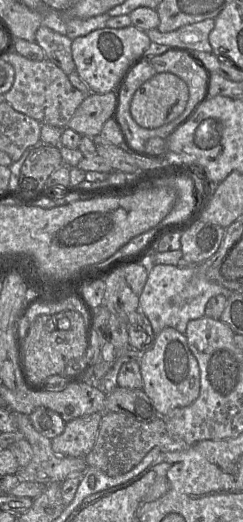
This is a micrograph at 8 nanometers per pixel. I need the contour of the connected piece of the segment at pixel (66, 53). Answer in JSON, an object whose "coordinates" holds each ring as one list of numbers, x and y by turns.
{"coordinates":[[41,25,36,31,35,42,43,49,45,59,53,62,67,75,76,71,70,38]]}

